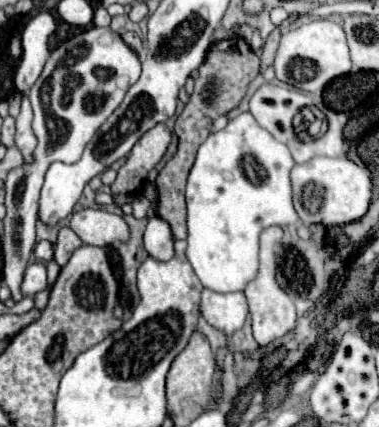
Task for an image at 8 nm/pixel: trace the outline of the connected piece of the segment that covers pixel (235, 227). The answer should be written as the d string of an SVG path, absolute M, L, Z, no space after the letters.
M249 112L229 120L223 130L209 134L209 138L199 146L185 192L189 230L187 258L205 288L213 292L245 290L247 282L251 282L259 270L259 234L269 226L289 226L299 220L291 202L289 172L293 166L295 162L289 148L271 138L271 134L263 130Z

